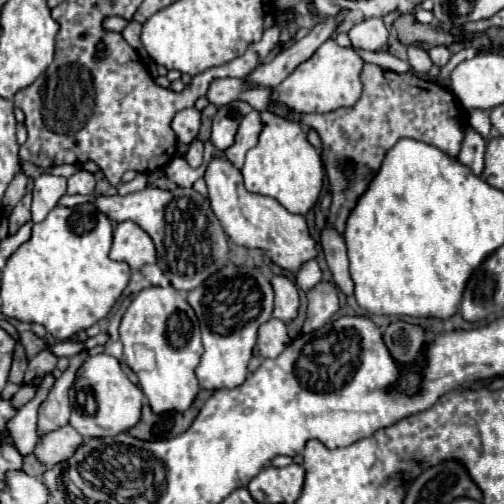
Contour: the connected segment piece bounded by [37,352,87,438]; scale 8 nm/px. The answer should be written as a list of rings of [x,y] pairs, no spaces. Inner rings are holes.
[[[85,352],[75,354],[71,358],[69,368],[61,374],[61,378],[51,388],[49,396],[39,406],[39,416],[37,416],[37,434],[39,434],[39,438],[49,434],[49,430],[57,430],[57,428],[61,428],[61,426],[65,426],[69,422],[71,408],[69,408],[67,390],[71,388],[71,384],[75,380],[75,372],[83,364],[85,358],[87,358]]]

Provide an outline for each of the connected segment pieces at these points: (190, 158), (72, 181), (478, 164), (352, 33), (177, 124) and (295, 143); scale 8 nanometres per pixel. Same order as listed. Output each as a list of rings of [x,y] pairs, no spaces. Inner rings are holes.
[[[195,138],[191,144],[189,144],[189,150],[185,152],[185,162],[191,166],[191,168],[199,168],[203,164],[203,142],[199,138]]]
[[[79,170],[67,180],[67,194],[91,194],[95,192],[95,178],[87,170]]]
[[[465,126],[463,130],[463,144],[461,144],[461,152],[457,156],[457,160],[465,166],[469,166],[473,170],[473,174],[481,176],[483,174],[483,162],[485,162],[485,146],[487,140],[473,128],[473,126]]]
[[[371,18],[355,24],[349,30],[349,40],[353,48],[363,48],[363,50],[381,50],[387,44],[387,28],[381,18]]]
[[[185,108],[185,110],[177,112],[173,116],[171,128],[177,134],[177,142],[179,144],[189,144],[199,132],[199,110]]]
[[[263,110],[259,114],[263,122],[259,144],[247,152],[245,166],[241,168],[245,188],[249,192],[275,198],[281,206],[285,206],[293,214],[305,214],[317,202],[323,186],[321,156],[309,144],[307,130],[301,122],[281,116],[273,110]]]

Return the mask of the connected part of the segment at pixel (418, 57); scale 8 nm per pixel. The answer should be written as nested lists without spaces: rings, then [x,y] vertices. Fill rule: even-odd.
[[[409,46],[407,48],[407,56],[409,56],[409,64],[415,72],[429,72],[433,62],[429,58],[429,54],[423,50],[423,48],[417,48],[417,46]]]

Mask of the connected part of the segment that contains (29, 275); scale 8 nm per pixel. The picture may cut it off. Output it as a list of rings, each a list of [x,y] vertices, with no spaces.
[[[91,202],[73,208],[55,206],[43,222],[33,226],[31,238],[25,244],[21,244],[7,260],[1,282],[1,300],[3,300],[1,312],[7,318],[43,324],[47,332],[57,340],[69,340],[77,332],[97,324],[111,312],[113,304],[125,290],[131,276],[131,268],[125,262],[115,262],[109,258],[111,236],[113,236],[111,220]]]

